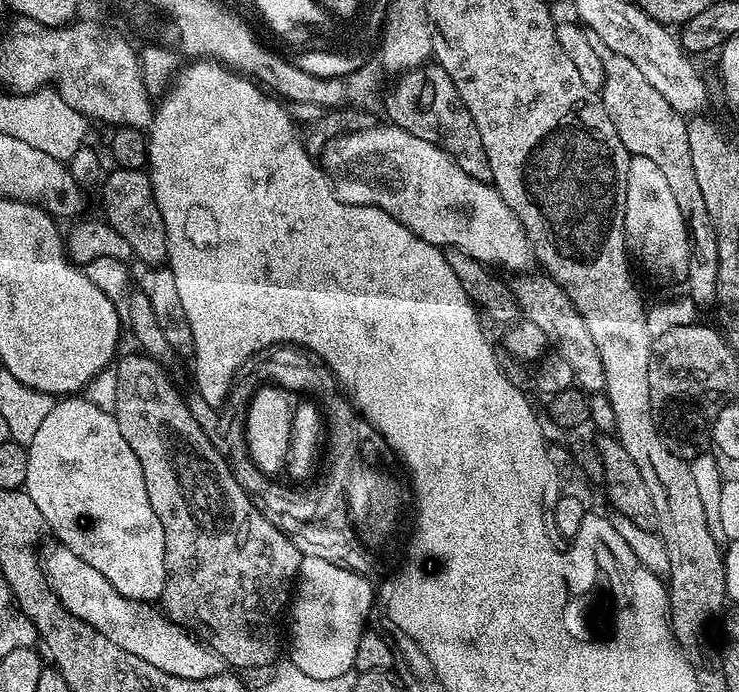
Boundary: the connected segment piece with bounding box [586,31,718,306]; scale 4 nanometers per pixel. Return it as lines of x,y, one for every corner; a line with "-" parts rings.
586,31
586,38
606,69
606,82
602,89
604,109
606,114
610,114
610,122
614,122
614,130
618,130
618,138
622,138
622,146
626,146
629,157
650,158
650,162
662,170
678,202
678,210
682,210
694,253
686,277
687,295
698,306
711,305
718,290
718,242
710,222
710,213
702,198
702,189
698,186
698,177
694,174
694,162
690,162
689,121
676,112
674,106
670,106
670,102
666,102
666,98
662,98
662,94
650,86
650,82
646,82
642,70
638,70
630,58
622,58
622,54
610,50
610,46
606,46
598,34

